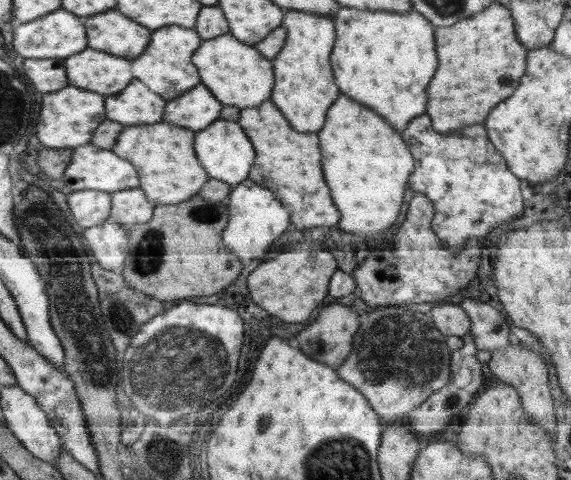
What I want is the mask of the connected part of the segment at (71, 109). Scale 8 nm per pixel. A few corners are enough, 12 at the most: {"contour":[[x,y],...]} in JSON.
{"contour":[[69,85],[43,96],[37,126],[49,148],[94,140],[105,94]]}

